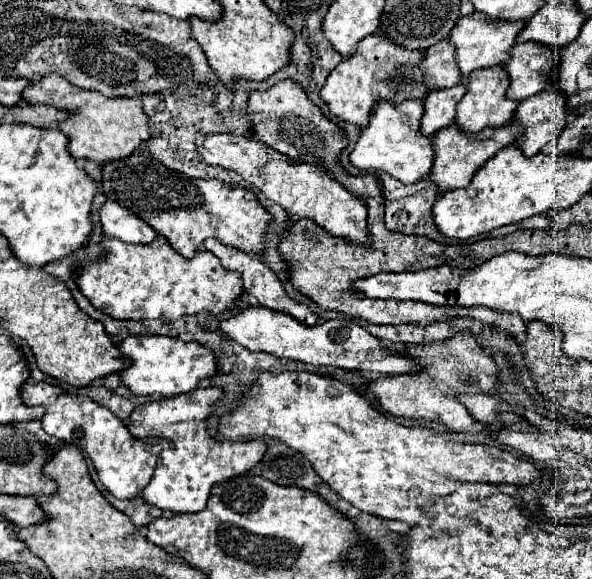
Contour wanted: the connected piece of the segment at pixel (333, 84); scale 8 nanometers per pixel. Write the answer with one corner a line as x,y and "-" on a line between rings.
378,33
368,35
360,41
356,55
344,59
328,75
328,81
320,91
320,97
326,101
332,115
340,117
342,121
366,127
370,121
370,111
378,101
402,103
408,99
426,99
428,87
422,81
422,59
422,51
408,51

